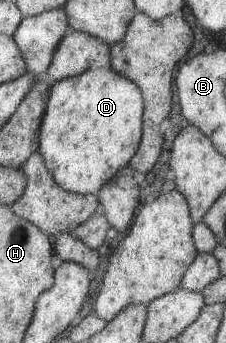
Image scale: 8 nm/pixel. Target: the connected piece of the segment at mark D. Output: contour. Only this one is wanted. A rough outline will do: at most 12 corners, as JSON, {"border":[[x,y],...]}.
{"border":[[68,30],[40,151],[94,194],[137,151],[144,101],[111,47]]}

